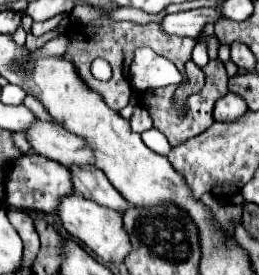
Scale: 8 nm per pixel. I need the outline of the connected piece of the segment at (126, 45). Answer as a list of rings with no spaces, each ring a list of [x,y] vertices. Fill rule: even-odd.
[[[100,17],[88,25],[82,25],[78,21],[72,21],[70,27],[66,29],[66,37],[70,39],[68,49],[64,53],[64,59],[70,59],[74,67],[78,67],[78,75],[82,75],[82,81],[98,91],[106,105],[114,111],[120,111],[122,107],[128,105],[128,73],[133,60],[136,47],[150,47],[162,57],[168,57],[176,67],[184,67],[186,61],[192,57],[192,47],[196,45],[196,39],[190,37],[176,37],[176,35],[166,35],[158,23],[148,23],[148,25],[138,25],[132,21],[112,21],[110,17]],[[96,57],[102,57],[110,63],[112,67],[112,77],[108,81],[98,81],[90,73],[90,65]]]

